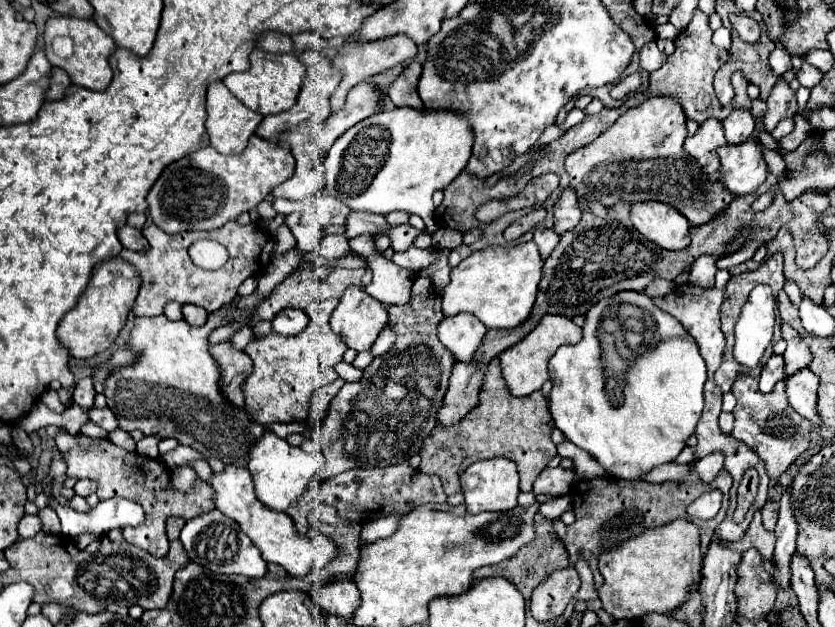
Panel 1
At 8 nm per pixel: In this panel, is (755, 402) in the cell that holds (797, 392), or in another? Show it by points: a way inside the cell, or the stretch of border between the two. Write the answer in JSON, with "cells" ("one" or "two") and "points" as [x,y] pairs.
{"cells":"two","points":[[786,379],[786,395],[790,405],[802,417],[811,421],[814,427]]}

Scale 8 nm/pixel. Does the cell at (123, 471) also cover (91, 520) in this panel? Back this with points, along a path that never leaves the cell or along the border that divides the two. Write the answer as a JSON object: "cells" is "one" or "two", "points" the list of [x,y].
{"cells":"two","points":[[101,501],[111,499],[112,497],[125,497],[142,506],[145,513],[143,523],[138,526],[127,526],[121,530]]}

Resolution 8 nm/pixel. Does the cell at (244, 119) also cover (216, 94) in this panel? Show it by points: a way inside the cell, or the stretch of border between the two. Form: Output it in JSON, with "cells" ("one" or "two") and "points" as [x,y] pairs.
{"cells":"one","points":[[231,108]]}

